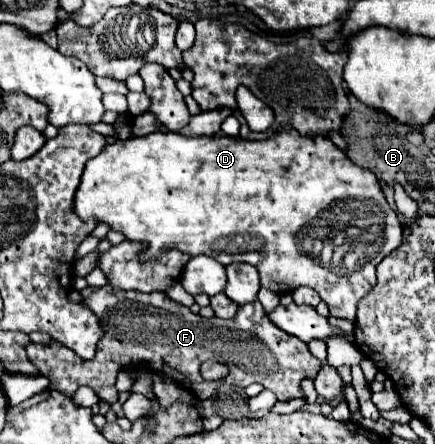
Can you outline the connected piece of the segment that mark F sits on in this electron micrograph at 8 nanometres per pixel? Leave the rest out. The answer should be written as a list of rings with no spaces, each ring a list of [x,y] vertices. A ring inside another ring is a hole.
[[[108,284],[88,286],[82,292],[86,292],[86,306],[98,314],[106,326],[106,334],[98,342],[96,356],[92,360],[76,358],[72,350],[58,342],[28,344],[26,348],[34,366],[42,362],[38,370],[50,378],[50,388],[60,390],[66,396],[72,396],[80,386],[90,386],[100,400],[114,404],[118,400],[118,390],[114,386],[118,370],[148,362],[148,370],[166,374],[186,390],[194,392],[200,400],[208,400],[214,396],[216,382],[202,380],[200,364],[214,358],[232,368],[228,384],[246,388],[252,382],[260,382],[264,388],[272,390],[278,400],[292,400],[304,398],[300,382],[304,378],[314,378],[320,370],[320,360],[310,354],[304,342],[290,338],[290,334],[278,330],[272,322],[266,322],[260,302],[240,306],[232,320],[220,320],[218,316],[202,318],[200,314],[192,314],[186,306],[172,302],[164,292],[144,294]],[[38,350],[42,350],[42,358],[38,358]],[[46,350],[50,350],[50,358],[46,358]]]

